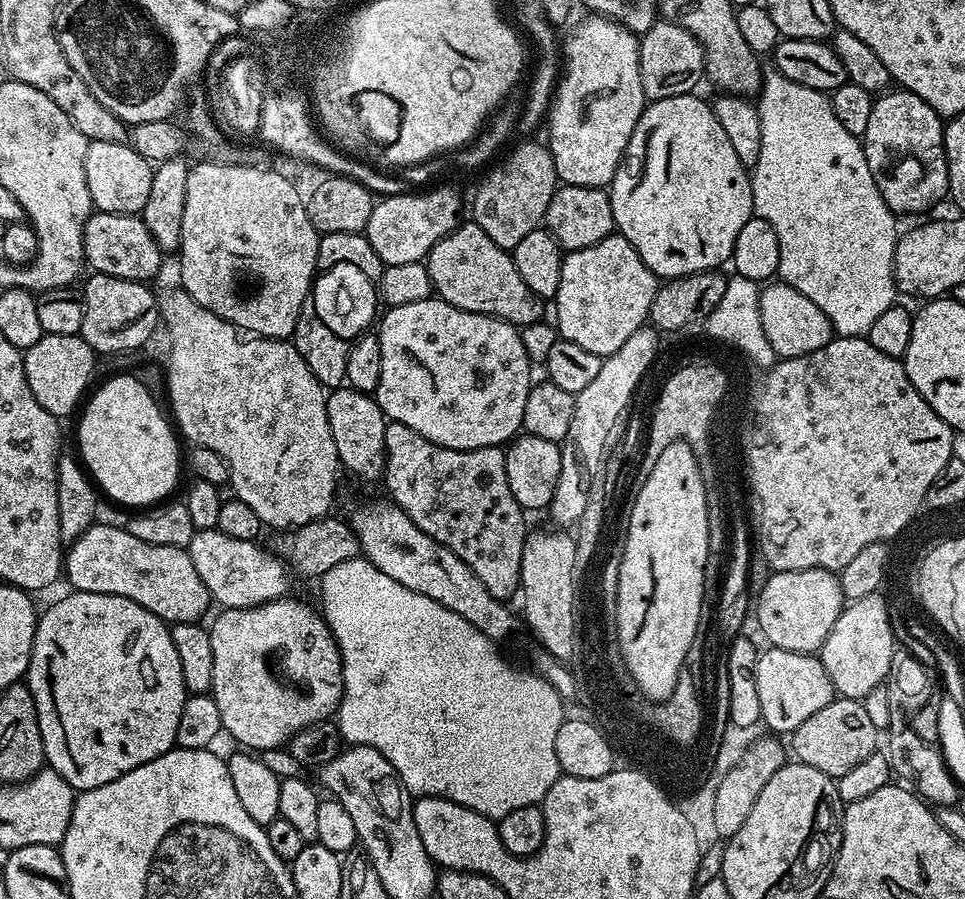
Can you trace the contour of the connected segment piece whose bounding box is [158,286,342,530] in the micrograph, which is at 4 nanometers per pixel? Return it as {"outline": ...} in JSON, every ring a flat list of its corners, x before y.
{"outline":[[180,286,161,295,158,307,162,328,168,331,166,396,172,399,171,415,174,420,176,415,179,431,184,431,193,445,201,444,214,450,214,454,222,454,236,499,246,502,258,514,261,525,295,530,329,515,336,496,336,475,342,472,342,465,334,434,330,434,326,389,310,374,310,366,306,366,296,345,243,332,206,310,206,306,198,306]]}

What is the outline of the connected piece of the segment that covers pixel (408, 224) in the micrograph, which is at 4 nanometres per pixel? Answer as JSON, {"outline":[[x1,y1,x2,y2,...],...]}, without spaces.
{"outline":[[440,187,401,190,396,196,385,196,373,203,366,235,383,264,402,266,402,262,423,261,428,251,461,223,459,194,452,188]]}

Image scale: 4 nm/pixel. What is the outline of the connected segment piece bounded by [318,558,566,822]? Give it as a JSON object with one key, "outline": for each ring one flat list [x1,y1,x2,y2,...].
{"outline":[[357,558,350,562,338,562,338,566,330,566,324,576,319,577,320,602,324,621,328,629,332,631,332,637,340,648,340,661,342,662,342,678,344,679,344,693,340,699,340,706,334,713,334,723,340,730,340,739,345,745,365,744,374,750,378,750,394,766,398,778,408,790,424,788,429,793,442,796,446,800,453,800,478,814,487,816,489,820,498,822,510,810,519,810,521,806,534,806,540,804,546,798,550,786,560,779,562,773,558,766,558,754,554,752,554,742,558,739,558,726,566,718,564,712,565,701,555,692,554,686,544,681,543,677,535,671,519,672,511,668,500,657,500,652,494,641,473,625,456,614,454,610,442,606,442,602,436,602,432,598,415,593,390,578,390,574,382,574,378,566,374,566,369,560]]}

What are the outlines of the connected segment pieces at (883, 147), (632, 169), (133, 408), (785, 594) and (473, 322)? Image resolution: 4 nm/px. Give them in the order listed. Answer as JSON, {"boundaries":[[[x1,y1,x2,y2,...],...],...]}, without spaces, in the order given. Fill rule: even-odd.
{"boundaries":[[[903,90,885,91,877,95,870,110,870,123,862,137,866,162,870,166,870,174,874,174,874,182,890,210,897,214,903,212,924,212,932,208,940,199,948,196,948,163,944,149,945,121,918,94]],[[689,94,686,96,675,96,674,98,662,98,661,100,651,101,645,107,643,114,638,118,638,126,634,126,634,134,630,134,630,142,626,146,623,158,620,159,618,170,614,174,610,185,608,197,614,210,615,231,638,250,638,258,646,262,648,269,657,278,665,281,676,280,679,276,689,276,699,272,710,272,719,269,720,264,727,265,732,258,734,242,738,238,738,230,746,226,746,222,753,219,752,211,752,177,749,169,744,167,742,162,738,162,738,153,730,143,730,138,726,138,726,130,722,130,722,122,712,113,712,105,706,99,699,100,699,95]],[[132,374,112,376,96,393,94,392,87,397,88,405,87,400,83,405,84,413,83,408,79,413,80,429,76,432,76,440,80,443,79,459,88,476,94,481,95,487,103,495,105,492,110,499,117,500,120,504,129,504,132,510,140,510,145,506,155,506,167,501,171,497,168,495,175,490,176,483,180,480,182,452,180,456,180,448,176,445,177,433,166,412,164,417,161,405,150,394,150,390,146,390,146,386,142,386,142,382,138,382]],[[811,568,772,572,769,577,760,588,760,597,754,600,754,620,760,623,761,634,773,648,819,653,846,603,839,575,824,568]],[[429,298,422,302,406,302,406,306,394,306,385,311,385,316,379,317,378,335,382,346,382,378,378,382,374,399,376,405,384,411,385,417,393,424,401,424,434,442,443,448,454,450,474,450,475,448,494,448,509,443,523,429,524,415,526,414,526,398,530,394,534,377,534,365,526,354,526,346,522,346,520,328,515,324,507,324,499,320,497,316,487,316,477,312,467,312,461,308,455,308,439,298]]]}

